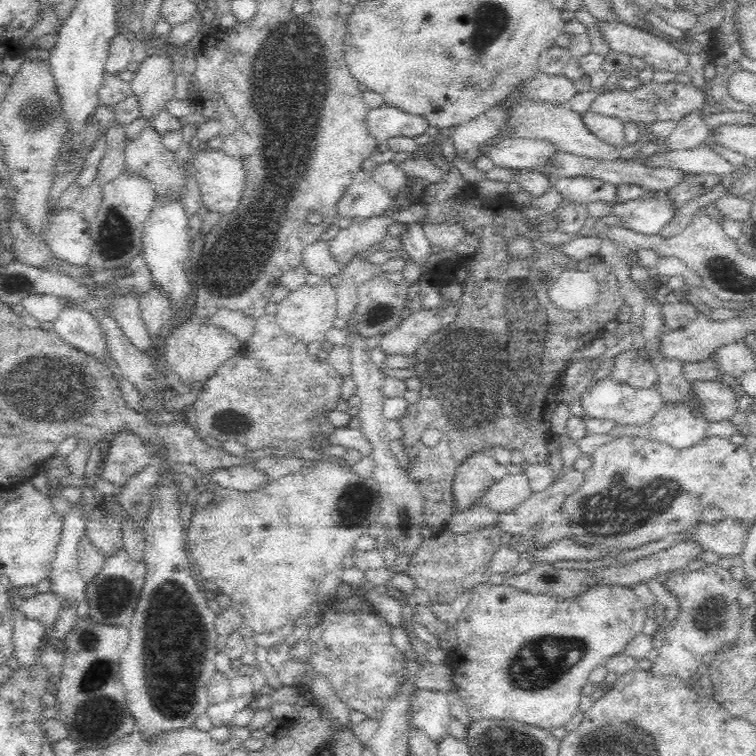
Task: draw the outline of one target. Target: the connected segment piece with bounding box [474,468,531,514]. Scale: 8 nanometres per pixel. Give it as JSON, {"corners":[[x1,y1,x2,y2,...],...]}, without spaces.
{"corners":[[524,468,518,474,508,474,507,472,500,482,494,483,494,486,484,491,484,494,474,502,474,506,478,503,484,504,496,514,512,512,531,495,530,481,531,478,524,472]]}

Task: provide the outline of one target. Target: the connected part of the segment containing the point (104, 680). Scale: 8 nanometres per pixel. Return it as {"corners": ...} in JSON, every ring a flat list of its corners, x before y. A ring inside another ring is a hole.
{"corners":[[85,616,75,622,59,644,63,656,60,677,53,681,58,709,56,719,68,730,68,737,82,749,102,751,120,738,137,731,124,699,124,686,118,682,119,660,128,642,129,623,108,626]]}

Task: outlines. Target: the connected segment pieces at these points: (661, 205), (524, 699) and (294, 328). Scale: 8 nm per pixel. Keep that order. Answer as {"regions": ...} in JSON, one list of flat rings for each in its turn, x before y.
{"regions":[[[667,192,660,198,636,198,615,204,612,215,620,217,623,227,638,234,659,235,661,229,679,214,680,208]],[[484,583,475,586,470,590,470,602,459,616,456,623,455,644,449,652,447,662,453,670,453,682,455,693,458,694,464,705,466,712,472,718,472,721,512,721,523,723,528,726,536,726,543,730,552,731,558,727,564,727,579,711,579,701,582,695,582,689,589,683,590,673,615,654,618,654,637,634,642,633,644,621,648,618,646,615,646,604,624,585,606,585,598,588,588,589,582,592,580,596,574,598,551,597,548,595,526,593,508,585,493,585]],[[325,280,316,286,304,284,296,290,290,291,284,300,281,300,274,314,280,328,287,334,294,336,298,341,308,345,312,342,322,342,325,334,335,328,337,317,337,290,335,286]]]}

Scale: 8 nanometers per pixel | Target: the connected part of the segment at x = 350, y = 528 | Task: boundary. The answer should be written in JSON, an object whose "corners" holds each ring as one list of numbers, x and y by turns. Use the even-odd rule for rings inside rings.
{"corners":[[306,460,304,470,285,474,266,486,252,491,238,491,219,486,213,487,214,497,205,507,198,507,191,516,191,521,185,532,187,551,191,564,196,567,203,580,216,583,219,592,230,597,232,608,240,614,244,624,249,626,254,634,270,634,286,624,294,622,304,616,310,606,320,603,319,587,322,579,327,574,341,572,341,566,345,558,351,554,351,546,366,532,371,532,371,527,377,524,379,514,380,495,378,484,372,478,360,478,358,474,349,467,340,466,338,462,330,460]]}

